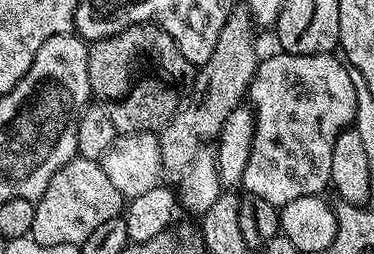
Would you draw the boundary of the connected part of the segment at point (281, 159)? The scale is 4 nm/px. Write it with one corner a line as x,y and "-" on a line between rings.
275,53
269,59
261,58
256,64
252,84
246,95
256,116
254,139
250,159
246,161
243,190
249,195
263,197
276,208
307,195
319,195
329,190
330,160
334,154
334,141
353,126
356,117
354,85
350,82
348,67
335,54
286,55

